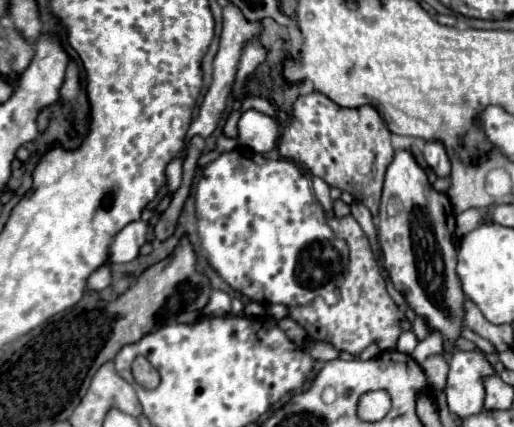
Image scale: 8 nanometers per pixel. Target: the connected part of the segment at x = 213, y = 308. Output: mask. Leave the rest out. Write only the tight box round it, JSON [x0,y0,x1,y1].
[202,290,230,316]

